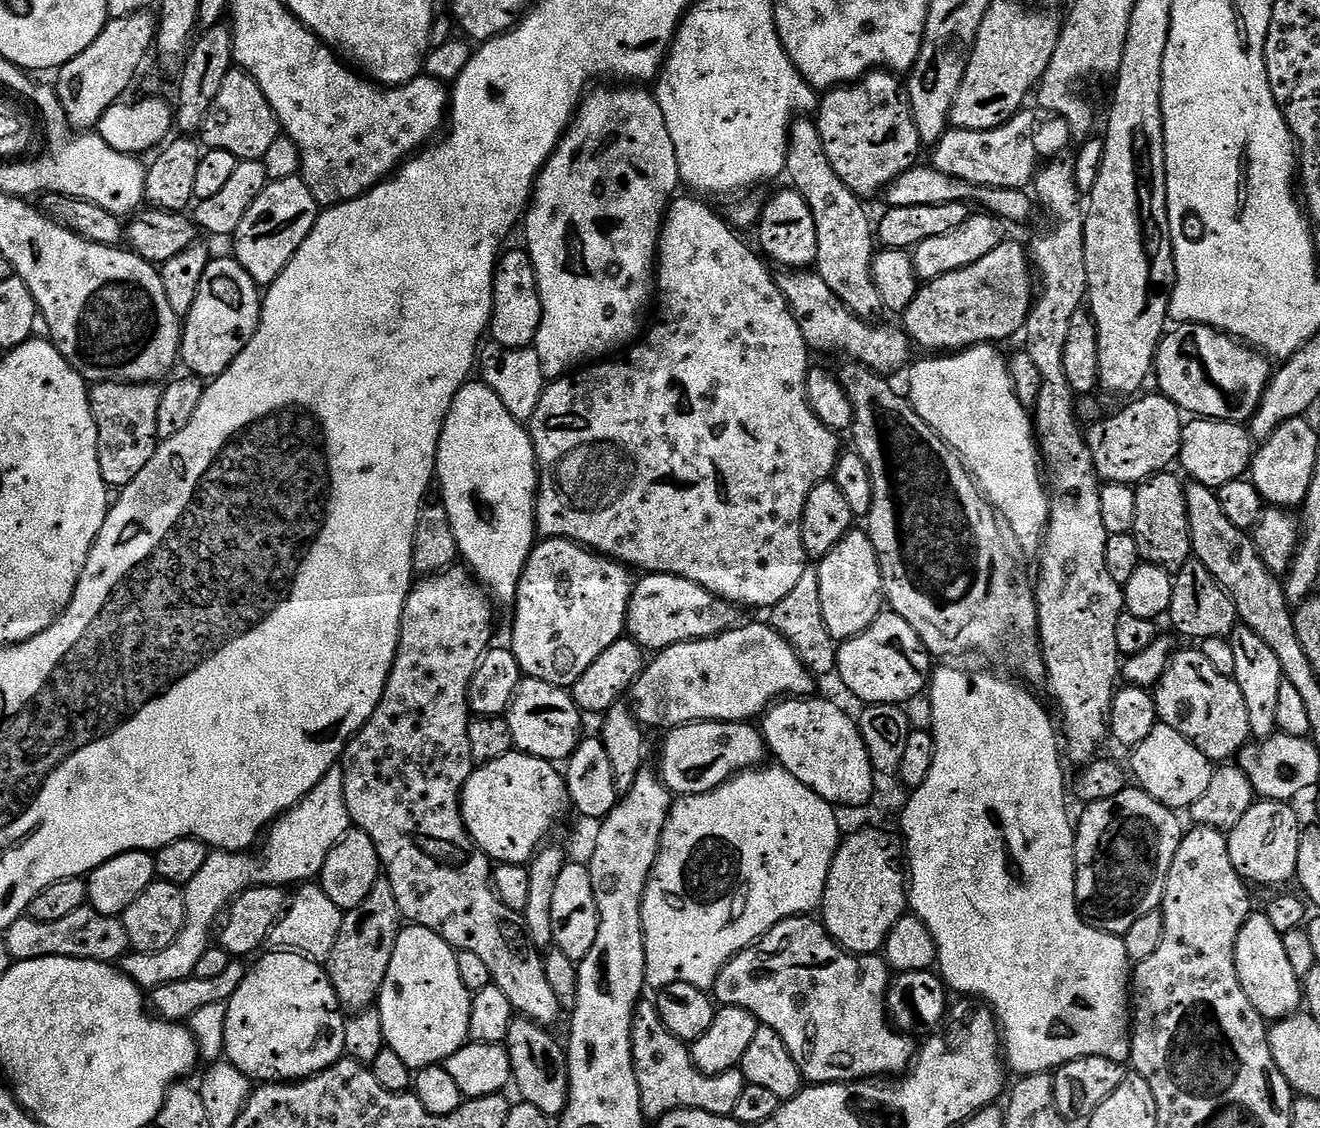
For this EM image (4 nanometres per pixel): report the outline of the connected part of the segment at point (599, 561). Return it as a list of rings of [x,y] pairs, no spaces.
[[[541,539],[526,562],[514,601],[516,621],[512,624],[510,647],[514,658],[518,658],[521,673],[530,680],[571,689],[573,682],[582,678],[586,666],[590,666],[606,646],[614,646],[614,642],[625,635],[633,587],[633,573],[617,560],[610,560],[572,540]]]

